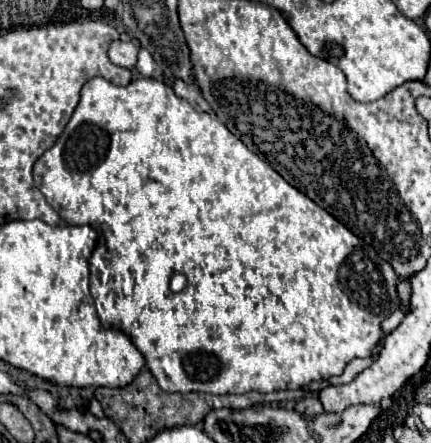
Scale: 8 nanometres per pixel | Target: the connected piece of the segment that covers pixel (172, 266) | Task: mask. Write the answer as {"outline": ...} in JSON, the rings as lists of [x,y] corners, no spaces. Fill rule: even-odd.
{"outline":[[[92,78],[80,92],[80,102],[68,122],[68,126],[64,128],[64,132],[60,134],[60,138],[56,140],[56,144],[46,150],[34,164],[34,184],[36,188],[46,196],[48,204],[62,216],[64,222],[68,224],[90,224],[100,240],[98,240],[98,246],[96,250],[92,252],[92,258],[90,258],[90,294],[96,302],[96,310],[98,310],[98,318],[102,320],[104,326],[118,326],[122,328],[122,332],[126,332],[132,342],[136,344],[136,348],[142,352],[142,356],[146,358],[146,366],[150,368],[150,372],[154,374],[154,378],[158,380],[160,388],[166,390],[166,392],[208,392],[208,394],[246,394],[250,390],[258,390],[258,392],[274,392],[274,390],[288,390],[288,388],[302,388],[302,386],[308,386],[310,382],[318,382],[318,380],[326,380],[326,378],[332,378],[332,376],[340,376],[346,368],[346,364],[354,358],[370,358],[374,348],[378,346],[378,342],[382,340],[382,322],[386,318],[390,318],[390,314],[398,308],[398,294],[396,294],[396,284],[398,284],[398,276],[394,272],[394,268],[372,248],[368,246],[362,238],[354,236],[342,222],[338,222],[332,214],[328,214],[324,208],[320,208],[318,204],[314,204],[306,194],[302,194],[300,190],[296,190],[294,186],[290,186],[274,168],[270,168],[264,160],[260,160],[254,152],[250,152],[218,118],[216,114],[208,114],[208,112],[198,112],[196,108],[192,108],[186,100],[178,98],[174,94],[174,90],[160,82],[160,80],[154,80],[154,78],[140,78],[140,80],[132,80],[128,86],[114,86],[112,82],[104,80],[104,78]],[[174,272],[180,272],[186,276],[188,284],[182,292],[172,292],[170,290],[170,276]]]}

